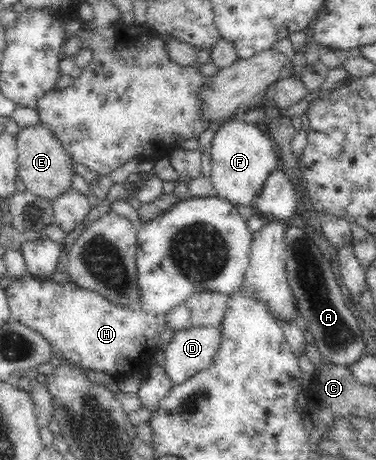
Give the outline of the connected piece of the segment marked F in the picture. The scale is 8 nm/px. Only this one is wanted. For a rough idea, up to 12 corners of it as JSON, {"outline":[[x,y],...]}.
{"outline":[[229,118],[209,152],[213,191],[255,210],[279,163],[257,124]]}

